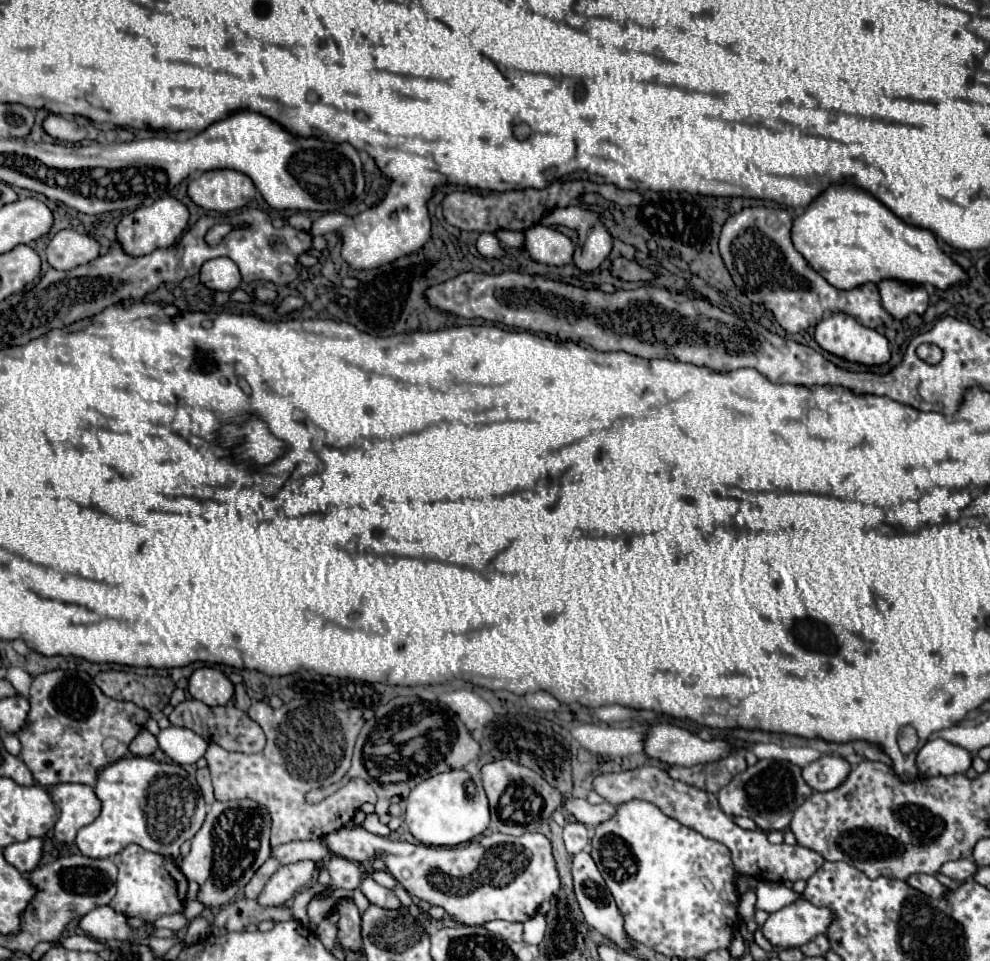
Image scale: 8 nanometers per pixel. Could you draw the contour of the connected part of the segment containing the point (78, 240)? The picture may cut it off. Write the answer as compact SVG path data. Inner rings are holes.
M70 229L58 231L46 249L48 265L60 271L84 265L96 259L98 255L100 255L100 243L96 239L80 235Z

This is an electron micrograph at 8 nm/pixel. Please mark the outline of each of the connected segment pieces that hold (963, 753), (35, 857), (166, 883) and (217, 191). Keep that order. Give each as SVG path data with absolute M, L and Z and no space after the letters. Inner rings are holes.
M934 737L918 751L916 765L922 775L962 775L972 767L972 753Z
M34 837L34 839L22 841L22 843L8 845L4 849L4 857L10 865L20 869L24 875L28 875L38 867L38 863L42 859L42 847L44 847L44 841Z
M128 845L124 851L120 851L114 857L118 865L118 893L110 901L110 905L116 911L122 911L130 917L142 917L142 919L156 919L164 913L176 913L182 911L186 901L186 879L180 873L180 869L174 865L172 859L160 857L158 853L146 851L140 845ZM176 875L176 881L172 879Z
M232 169L206 171L188 185L188 197L208 211L234 211L254 199L256 189L250 177Z

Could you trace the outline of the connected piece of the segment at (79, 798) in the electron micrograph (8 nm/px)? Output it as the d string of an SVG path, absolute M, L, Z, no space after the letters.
M58 783L50 789L50 795L60 809L54 835L58 841L70 845L76 837L76 831L84 825L90 825L100 815L102 803L90 785L78 783Z

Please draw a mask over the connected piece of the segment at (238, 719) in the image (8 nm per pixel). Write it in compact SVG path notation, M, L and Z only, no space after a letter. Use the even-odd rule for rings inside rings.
M186 699L174 707L174 711L168 715L168 719L172 725L188 727L188 729L196 731L200 737L204 737L206 741L218 743L226 751L260 753L266 745L266 737L264 737L264 731L260 729L260 725L256 725L256 721L252 721L244 711L236 709L232 703L228 703L224 707L208 707L196 699Z

